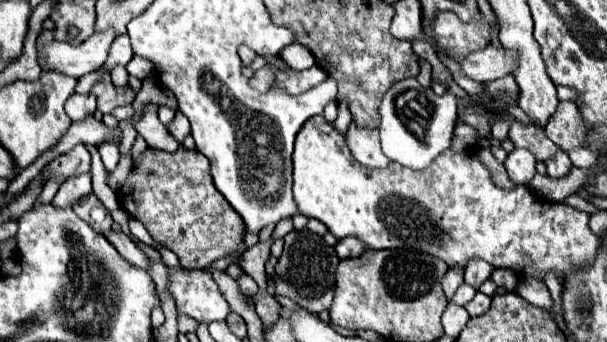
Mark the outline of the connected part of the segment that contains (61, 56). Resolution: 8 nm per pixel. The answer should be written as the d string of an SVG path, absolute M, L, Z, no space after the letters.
M94 33L78 47L62 41L52 41L44 47L42 53L38 53L38 63L48 71L82 77L90 71L100 69L100 65L106 61L112 41L112 33Z

